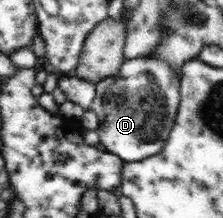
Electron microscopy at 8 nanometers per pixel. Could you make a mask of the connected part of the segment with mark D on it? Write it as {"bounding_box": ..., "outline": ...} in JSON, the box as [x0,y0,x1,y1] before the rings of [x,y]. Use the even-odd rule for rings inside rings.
{"bounding_box":[91,57,180,163],"outline":[[[140,57],[125,60],[115,75],[110,75],[97,82],[95,84],[97,93],[91,109],[97,114],[99,125],[96,132],[106,151],[116,154],[124,163],[142,162],[150,156],[159,154],[174,126],[180,104],[179,86],[180,80],[178,80],[177,74],[166,65],[166,62],[160,61],[160,59]]]}

